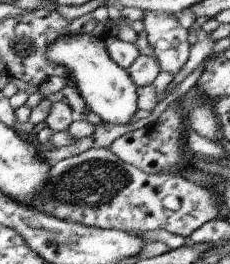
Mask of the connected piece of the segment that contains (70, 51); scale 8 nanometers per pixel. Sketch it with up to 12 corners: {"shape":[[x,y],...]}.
{"shape":[[64,35],[44,54],[86,109],[121,124],[137,87],[103,39]]}

